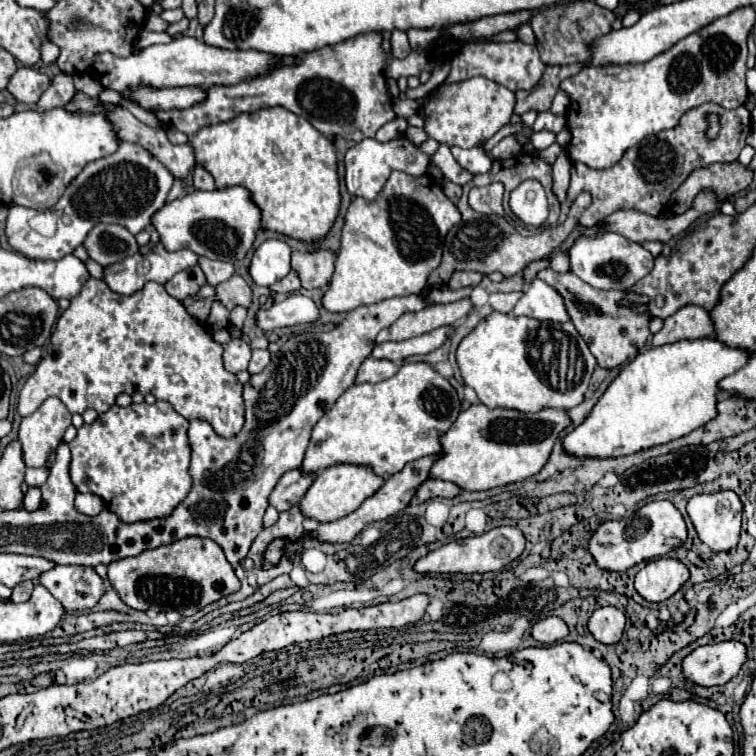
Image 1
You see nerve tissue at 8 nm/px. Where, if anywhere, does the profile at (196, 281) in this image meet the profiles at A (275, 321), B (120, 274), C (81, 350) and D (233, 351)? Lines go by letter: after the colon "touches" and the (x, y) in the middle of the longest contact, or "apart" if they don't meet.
A: apart
B: touches (179, 271)
C: touches (171, 295)
D: apart

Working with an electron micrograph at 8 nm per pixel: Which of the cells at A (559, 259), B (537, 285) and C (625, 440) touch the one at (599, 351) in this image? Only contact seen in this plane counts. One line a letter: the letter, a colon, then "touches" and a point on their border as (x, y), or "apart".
A: touches (558, 271)
B: touches (559, 295)
C: touches (633, 358)

